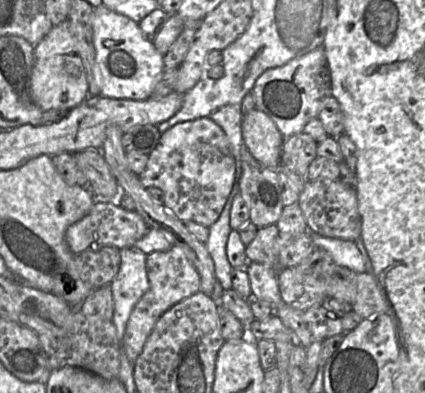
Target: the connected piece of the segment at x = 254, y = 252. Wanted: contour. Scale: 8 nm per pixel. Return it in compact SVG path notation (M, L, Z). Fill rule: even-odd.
M276 224L259 228L253 241L246 246L245 253L248 261L263 264L278 274L282 270L279 269L278 260L274 254L274 243L278 235Z

